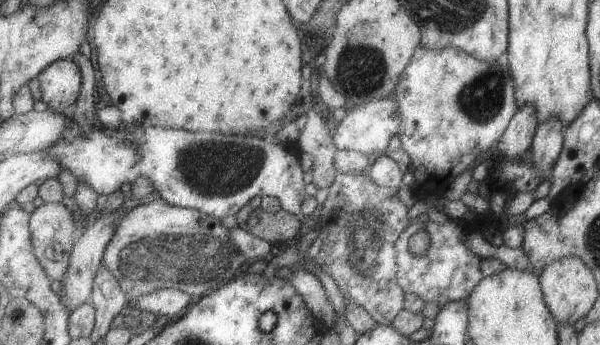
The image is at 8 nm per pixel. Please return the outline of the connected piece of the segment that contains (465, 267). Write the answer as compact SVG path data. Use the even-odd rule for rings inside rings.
M412 219L410 225L400 233L393 243L393 249L396 255L396 279L404 294L418 295L423 303L431 302L442 309L450 301L466 300L476 283L482 279L484 275L479 266L482 257L466 249L462 239L463 228L466 229L467 224L461 223L463 227L456 224L438 225L431 220L422 223L418 219ZM418 231L426 231L430 239L430 247L424 255L414 255L408 249L408 239Z

